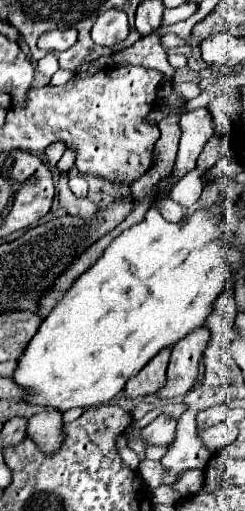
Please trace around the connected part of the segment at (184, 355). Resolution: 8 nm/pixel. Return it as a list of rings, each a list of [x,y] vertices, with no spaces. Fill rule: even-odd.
[[[199,328],[197,332],[185,336],[185,340],[179,340],[173,346],[169,368],[167,368],[167,384],[159,392],[159,398],[185,396],[193,388],[209,340],[211,340],[209,328]]]

